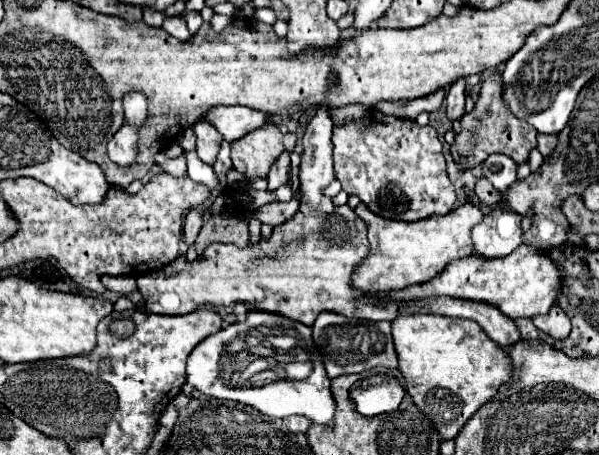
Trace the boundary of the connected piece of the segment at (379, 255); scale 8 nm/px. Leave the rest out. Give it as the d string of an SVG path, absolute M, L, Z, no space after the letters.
M361 203L355 207L355 213L367 223L371 247L365 261L361 261L361 265L353 271L353 289L361 293L387 293L391 289L405 289L433 279L447 263L471 255L471 229L483 219L481 209L471 203L461 205L443 217L429 217L415 223L377 217Z

